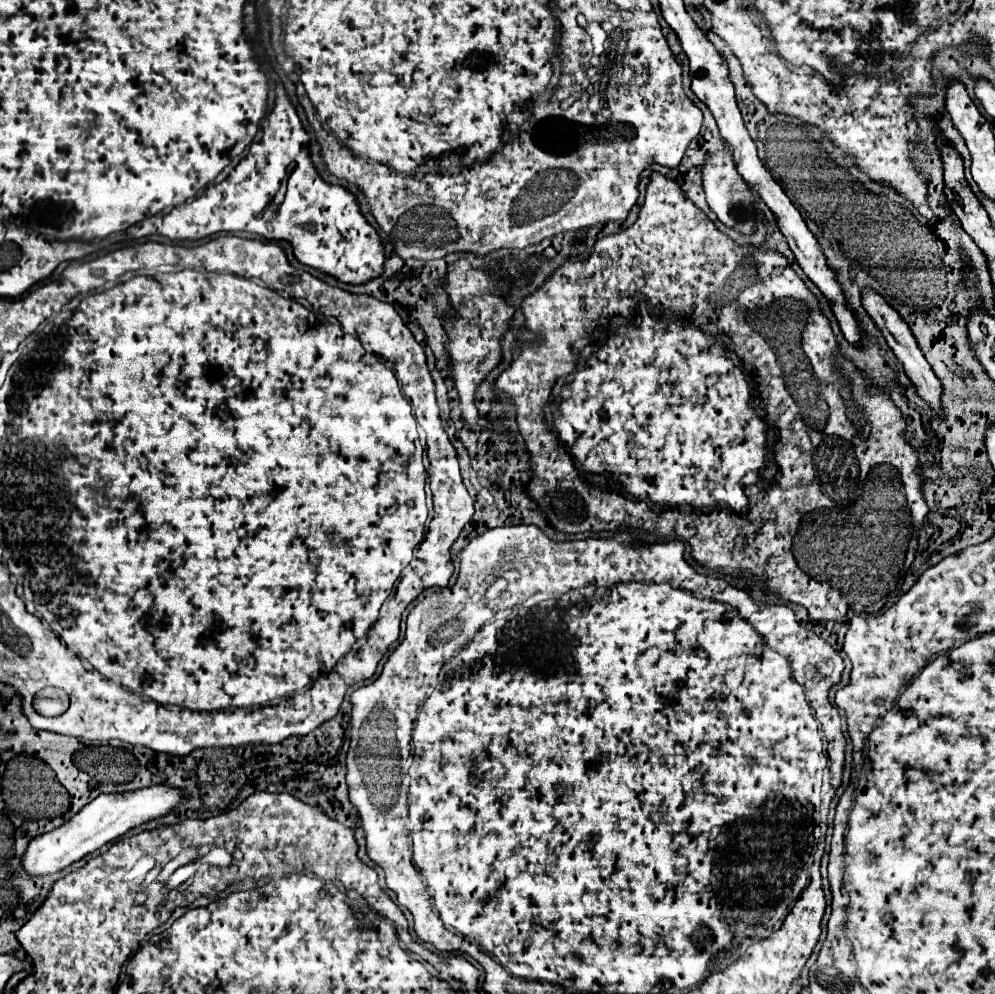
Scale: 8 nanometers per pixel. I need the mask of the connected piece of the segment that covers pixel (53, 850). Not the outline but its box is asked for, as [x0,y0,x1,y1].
[22,785,186,877]

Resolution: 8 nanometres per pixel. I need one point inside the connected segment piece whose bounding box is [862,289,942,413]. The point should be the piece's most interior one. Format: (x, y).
(895, 331)

